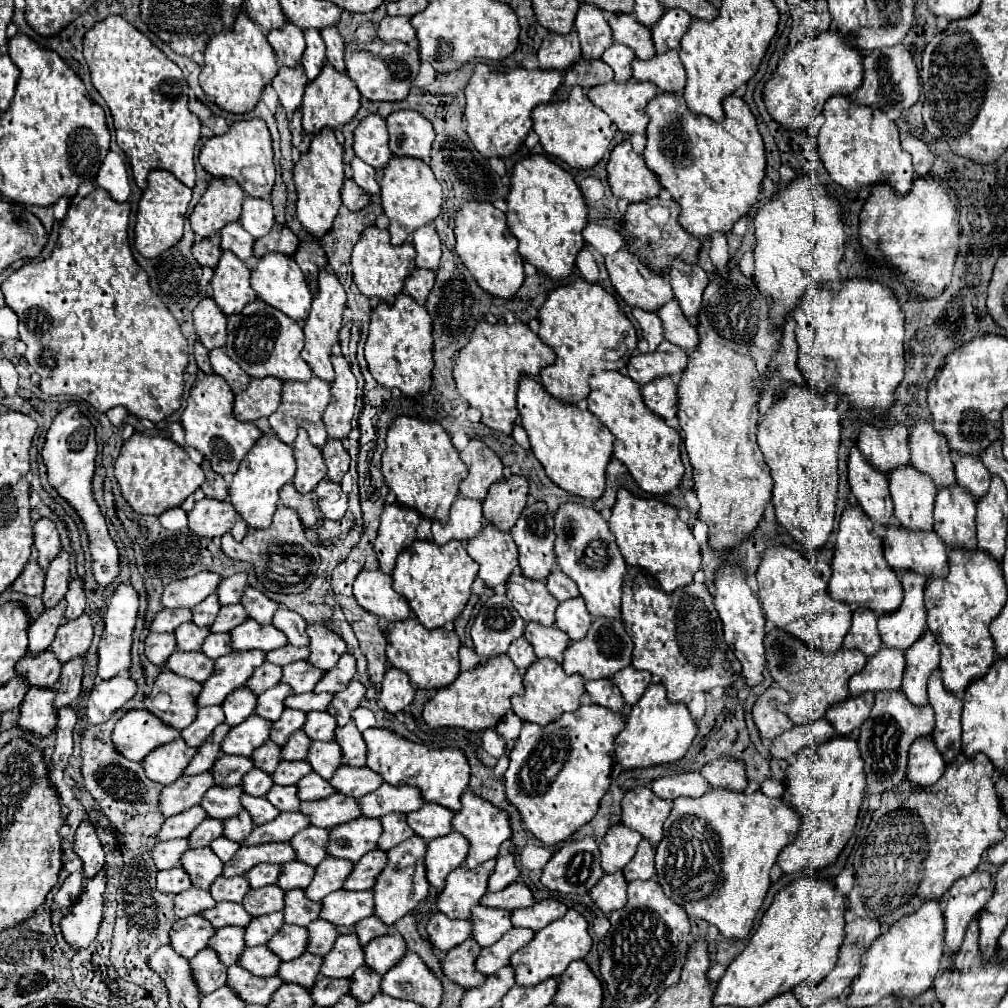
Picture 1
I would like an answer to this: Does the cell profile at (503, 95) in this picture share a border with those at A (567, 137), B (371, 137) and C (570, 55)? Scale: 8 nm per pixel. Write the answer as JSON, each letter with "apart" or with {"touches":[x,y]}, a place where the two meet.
{"A":{"touches":[534,108]},"B":"apart","C":{"touches":[550,69]}}

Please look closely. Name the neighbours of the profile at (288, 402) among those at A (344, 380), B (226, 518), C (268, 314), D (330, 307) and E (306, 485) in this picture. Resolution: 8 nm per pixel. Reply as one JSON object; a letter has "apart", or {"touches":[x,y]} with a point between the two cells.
{"A":{"touches":[324,410]},"B":"apart","C":{"touches":[299,381]},"D":{"touches":[321,379]},"E":{"touches":[308,437]}}

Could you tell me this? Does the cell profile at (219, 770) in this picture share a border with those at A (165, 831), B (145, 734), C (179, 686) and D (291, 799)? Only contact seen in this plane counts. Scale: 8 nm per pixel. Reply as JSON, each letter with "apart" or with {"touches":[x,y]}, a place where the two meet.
{"A":"apart","B":"apart","C":"apart","D":"apart"}

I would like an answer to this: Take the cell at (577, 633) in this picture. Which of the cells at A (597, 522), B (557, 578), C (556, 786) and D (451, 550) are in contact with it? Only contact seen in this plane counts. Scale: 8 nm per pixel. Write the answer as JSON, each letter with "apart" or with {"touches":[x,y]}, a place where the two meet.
{"A":{"touches":[585,607]},"B":{"touches":[569,599]},"C":"apart","D":"apart"}

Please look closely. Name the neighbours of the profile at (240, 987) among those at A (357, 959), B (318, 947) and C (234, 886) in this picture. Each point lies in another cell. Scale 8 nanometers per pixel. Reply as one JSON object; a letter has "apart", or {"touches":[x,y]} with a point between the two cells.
{"A":"apart","B":"apart","C":"apart"}

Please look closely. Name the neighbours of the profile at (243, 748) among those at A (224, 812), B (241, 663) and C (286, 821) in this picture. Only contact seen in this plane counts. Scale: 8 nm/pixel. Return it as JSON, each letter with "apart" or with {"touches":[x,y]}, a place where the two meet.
{"A":"apart","B":"apart","C":"apart"}

